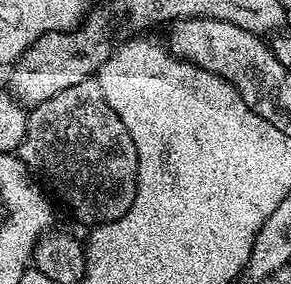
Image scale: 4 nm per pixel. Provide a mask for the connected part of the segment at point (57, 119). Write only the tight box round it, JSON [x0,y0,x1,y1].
[17,76,139,228]

